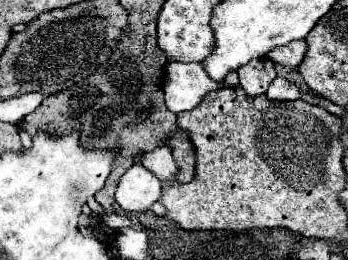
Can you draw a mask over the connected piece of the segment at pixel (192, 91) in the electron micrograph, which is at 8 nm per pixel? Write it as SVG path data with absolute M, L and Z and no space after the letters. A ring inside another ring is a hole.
M172 63L166 67L166 105L172 113L194 109L210 91L226 87L224 81L214 81L202 63Z

